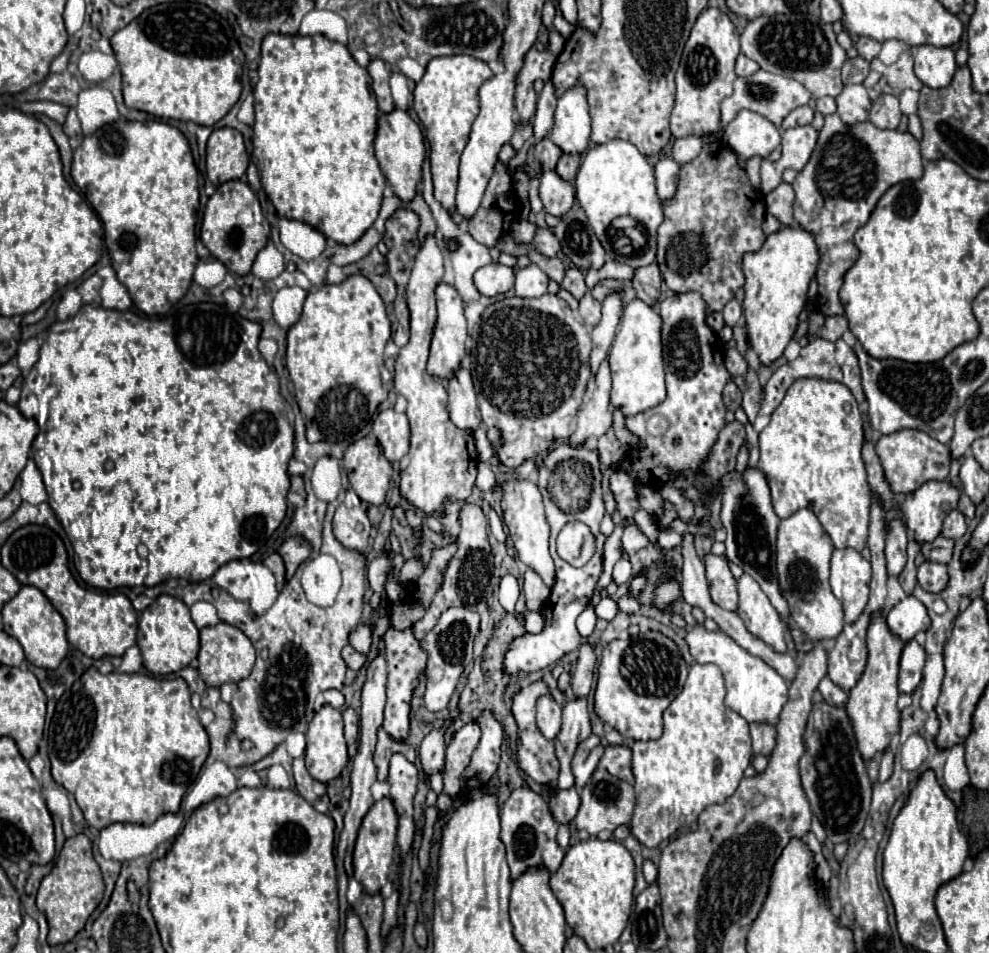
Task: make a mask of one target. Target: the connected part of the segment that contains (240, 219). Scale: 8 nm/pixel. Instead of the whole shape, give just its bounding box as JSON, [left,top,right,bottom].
[201,180,269,276]

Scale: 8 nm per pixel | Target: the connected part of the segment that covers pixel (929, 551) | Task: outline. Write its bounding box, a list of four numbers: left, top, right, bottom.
[921,536,955,564]

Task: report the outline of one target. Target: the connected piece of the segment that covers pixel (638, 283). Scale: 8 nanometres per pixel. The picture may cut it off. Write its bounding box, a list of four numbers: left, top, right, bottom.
[631,264,661,306]

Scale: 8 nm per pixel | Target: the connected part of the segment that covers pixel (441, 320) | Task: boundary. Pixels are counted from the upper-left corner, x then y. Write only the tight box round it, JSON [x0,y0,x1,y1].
[427,282,467,378]

